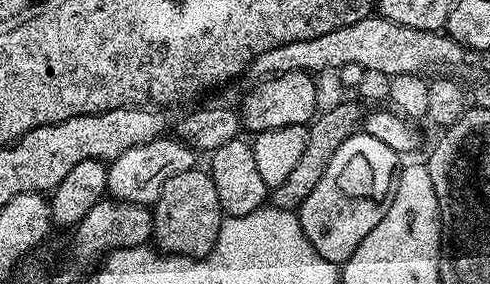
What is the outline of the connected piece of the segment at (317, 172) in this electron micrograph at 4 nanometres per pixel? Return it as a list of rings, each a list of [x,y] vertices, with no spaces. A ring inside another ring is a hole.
[[[359,102],[356,103],[336,103],[333,107],[326,108],[325,111],[323,108],[312,122],[307,124],[306,149],[302,149],[302,157],[298,157],[298,165],[294,165],[294,170],[286,176],[286,181],[282,181],[282,185],[271,188],[271,206],[296,211],[302,205],[302,201],[306,201],[306,197],[314,193],[314,185],[322,181],[322,173],[326,165],[330,165],[330,157],[338,153],[342,141],[346,141],[361,130],[366,111],[365,108],[359,107],[361,106]]]

